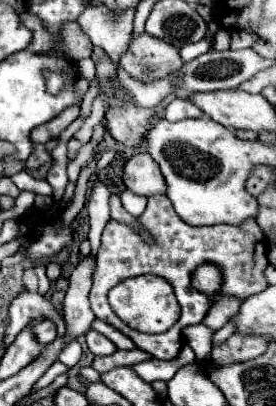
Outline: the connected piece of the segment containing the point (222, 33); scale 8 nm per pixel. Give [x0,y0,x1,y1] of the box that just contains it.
[213,28,231,51]

